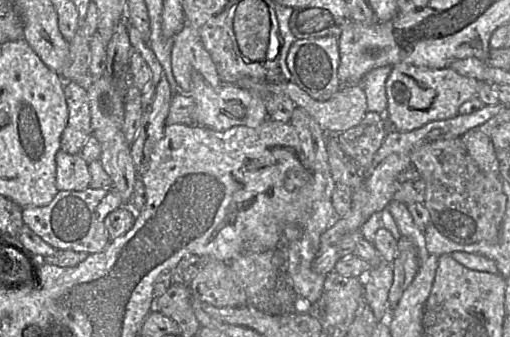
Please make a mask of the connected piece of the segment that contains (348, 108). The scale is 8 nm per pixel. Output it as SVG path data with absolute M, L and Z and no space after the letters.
M290 80L275 83L297 108L313 117L328 135L357 126L368 112L366 95L359 84L340 87L329 100L318 101Z

